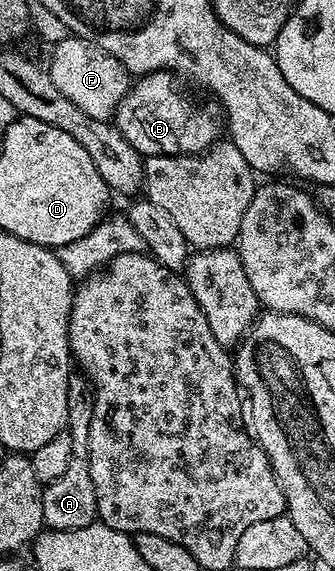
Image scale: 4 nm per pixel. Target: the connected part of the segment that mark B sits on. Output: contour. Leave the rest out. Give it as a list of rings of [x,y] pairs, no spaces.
[[[147,72],[145,76],[139,77],[129,87],[128,92],[122,98],[122,102],[116,108],[114,123],[117,130],[138,150],[141,156],[199,156],[201,152],[208,151],[213,144],[217,143],[219,132],[222,132],[222,112],[215,103],[199,104],[191,100],[183,92],[181,81],[173,76],[171,72]]]

